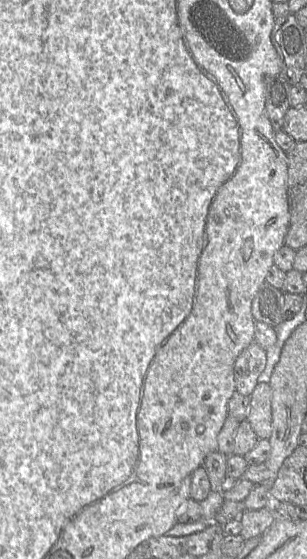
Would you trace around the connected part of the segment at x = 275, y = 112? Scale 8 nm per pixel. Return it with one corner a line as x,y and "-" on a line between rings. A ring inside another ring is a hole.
282,72
266,79
266,115
274,131
283,130
284,117
291,107
291,87

